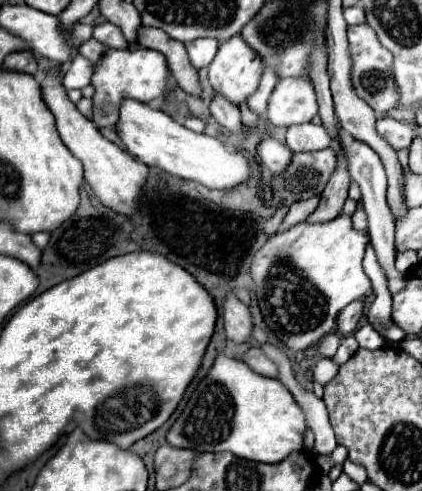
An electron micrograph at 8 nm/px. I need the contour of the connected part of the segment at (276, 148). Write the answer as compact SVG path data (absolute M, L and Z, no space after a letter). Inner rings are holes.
M267 137L259 149L257 149L259 157L261 157L261 163L271 171L271 173L283 173L287 167L289 167L289 161L293 159L293 153L283 147L281 143L277 143L275 139Z

